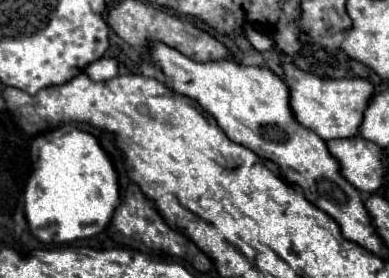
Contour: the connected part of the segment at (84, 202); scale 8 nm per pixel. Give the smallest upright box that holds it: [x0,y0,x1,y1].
[24,124,120,244]

